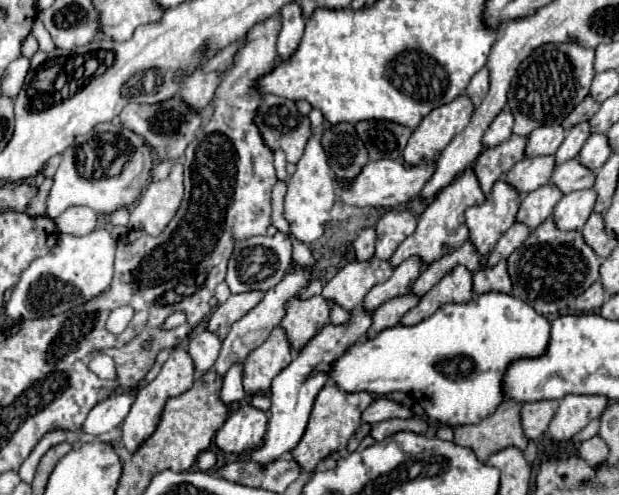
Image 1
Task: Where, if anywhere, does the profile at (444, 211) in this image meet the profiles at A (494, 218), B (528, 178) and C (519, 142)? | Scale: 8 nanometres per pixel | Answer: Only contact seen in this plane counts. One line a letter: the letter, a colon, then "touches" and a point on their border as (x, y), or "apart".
A: touches (465, 217)
B: apart
C: touches (478, 181)

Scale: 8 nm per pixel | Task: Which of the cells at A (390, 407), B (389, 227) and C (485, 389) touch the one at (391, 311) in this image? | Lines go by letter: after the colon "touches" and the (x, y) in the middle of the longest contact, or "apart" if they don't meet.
A: apart
B: apart
C: touches (382, 331)

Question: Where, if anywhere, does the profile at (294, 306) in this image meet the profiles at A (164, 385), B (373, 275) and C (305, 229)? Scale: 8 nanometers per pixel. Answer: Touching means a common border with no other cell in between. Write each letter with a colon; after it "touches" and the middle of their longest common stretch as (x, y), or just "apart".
A: apart
B: touches (326, 299)
C: apart

